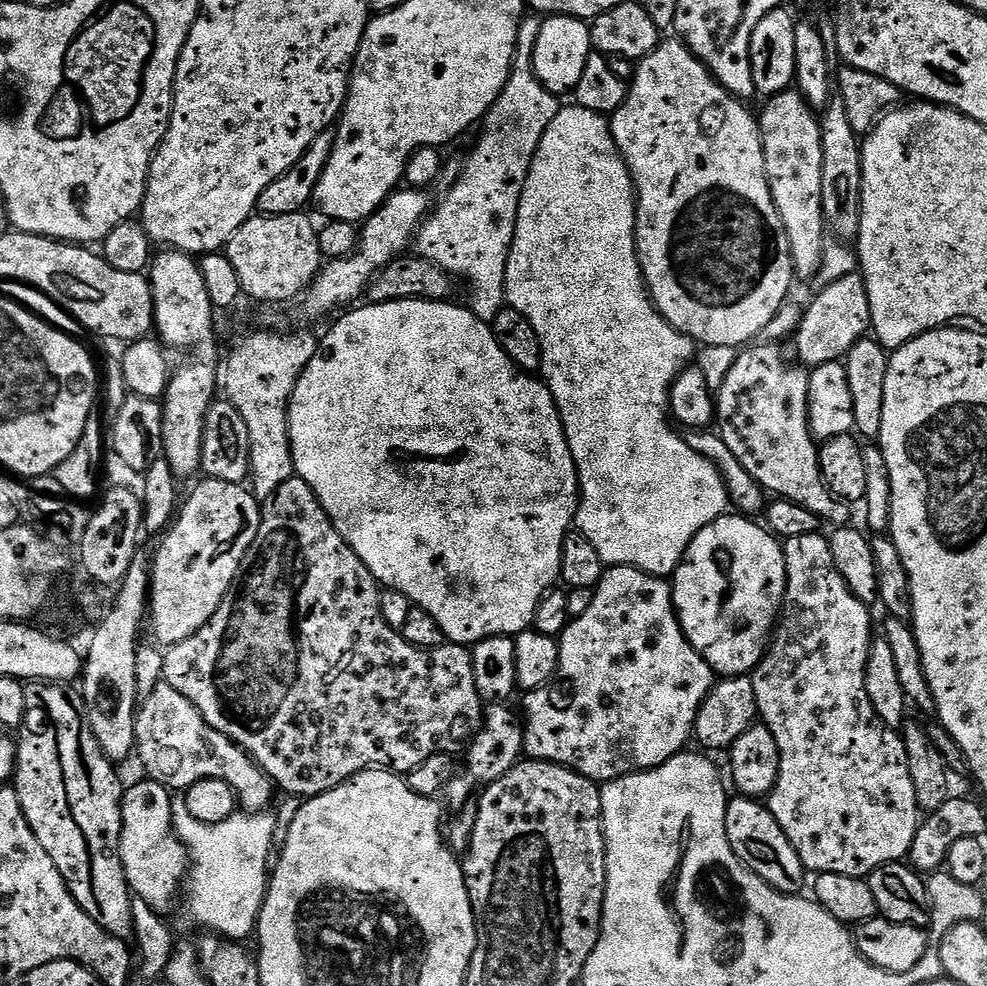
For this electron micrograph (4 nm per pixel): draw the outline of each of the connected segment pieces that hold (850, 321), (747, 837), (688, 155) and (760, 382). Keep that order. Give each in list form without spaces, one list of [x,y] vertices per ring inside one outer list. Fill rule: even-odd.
[[[859,271],[838,278],[838,282],[825,284],[819,291],[813,298],[808,313],[801,318],[800,329],[796,332],[796,352],[800,355],[799,363],[804,366],[843,361],[848,351],[859,340],[865,339],[872,326],[870,298],[866,294],[864,277]]]
[[[737,795],[729,799],[726,810],[726,838],[732,847],[732,853],[744,863],[758,878],[765,880],[770,887],[779,892],[796,894],[804,884],[806,869],[798,858],[794,846],[782,834],[782,826],[774,814],[759,799]]]
[[[665,39],[646,59],[635,65],[636,77],[631,77],[626,102],[622,102],[618,111],[610,116],[612,137],[630,170],[632,184],[636,187],[636,257],[640,260],[640,271],[644,273],[648,294],[670,326],[689,336],[697,345],[709,344],[712,348],[739,349],[741,346],[751,345],[757,339],[755,336],[779,314],[780,307],[792,288],[792,280],[794,281],[792,255],[782,218],[778,218],[778,210],[774,206],[774,198],[770,194],[766,178],[766,162],[762,154],[757,113],[751,112],[745,101],[730,95],[683,40],[671,39]]]
[[[759,344],[745,347],[739,353],[741,356],[729,366],[720,388],[718,384],[718,391],[714,396],[714,424],[718,435],[722,442],[726,442],[726,446],[730,446],[730,454],[738,458],[740,465],[760,483],[765,493],[815,512],[821,521],[828,523],[829,520],[832,526],[847,525],[849,509],[834,499],[822,482],[820,449],[808,425],[808,372],[799,363],[791,364],[774,345]]]

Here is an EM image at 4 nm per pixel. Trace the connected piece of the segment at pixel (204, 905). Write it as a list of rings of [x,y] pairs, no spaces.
[[[175,797],[172,802],[173,832],[188,849],[189,870],[185,879],[186,906],[191,920],[204,928],[234,942],[242,942],[255,931],[264,897],[260,895],[260,828],[264,820],[259,813],[238,812],[220,823],[199,822],[186,807],[183,797]]]

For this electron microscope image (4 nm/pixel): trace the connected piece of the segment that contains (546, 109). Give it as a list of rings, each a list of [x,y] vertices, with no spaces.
[[[536,14],[525,15],[521,20],[512,73],[482,121],[484,133],[473,146],[468,161],[463,161],[460,176],[447,189],[444,201],[429,211],[414,241],[415,255],[434,262],[457,281],[468,283],[470,310],[485,322],[492,321],[505,307],[506,262],[514,242],[522,190],[542,134],[558,118],[562,107],[561,97],[551,93],[535,73],[534,48],[541,21]]]

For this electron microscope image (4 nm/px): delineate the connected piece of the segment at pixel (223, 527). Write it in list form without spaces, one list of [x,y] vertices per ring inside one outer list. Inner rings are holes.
[[[201,479],[201,484],[193,490],[188,496],[188,501],[183,501],[179,507],[178,515],[167,529],[166,535],[163,537],[164,545],[157,552],[154,552],[152,562],[152,571],[150,573],[150,628],[152,624],[152,632],[155,643],[160,646],[171,646],[182,642],[186,638],[190,638],[198,630],[202,630],[202,626],[206,626],[206,622],[210,622],[210,618],[218,610],[218,606],[225,603],[229,599],[230,593],[233,591],[234,585],[237,583],[238,577],[242,572],[242,565],[247,561],[248,551],[254,542],[254,538],[258,534],[258,526],[260,525],[260,513],[262,511],[261,501],[252,495],[251,491],[244,484],[231,484],[230,482],[222,482],[221,480]]]

